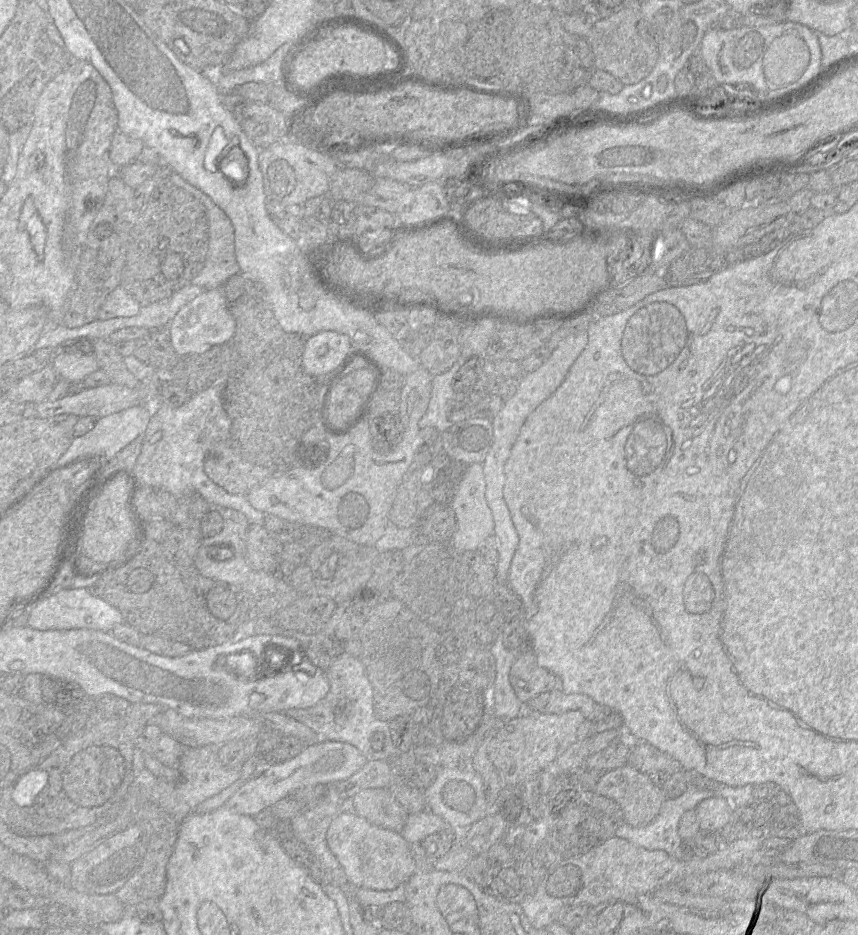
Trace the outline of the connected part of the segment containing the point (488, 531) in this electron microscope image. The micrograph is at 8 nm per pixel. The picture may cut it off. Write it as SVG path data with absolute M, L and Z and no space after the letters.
M482 464L469 465L465 477L450 503L457 518L457 530L450 540L456 551L478 550L485 539L494 535L494 519L486 501L485 491L486 482Z

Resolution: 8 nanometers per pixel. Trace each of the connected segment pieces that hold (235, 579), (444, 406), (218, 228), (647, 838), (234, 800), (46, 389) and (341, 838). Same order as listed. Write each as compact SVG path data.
M200 546L194 567L205 577L220 580L236 586L245 586L252 573L245 556L232 556L225 561L209 558L209 547Z
M462 360L456 362L448 371L432 375L431 396L426 412L418 422L419 428L433 427L438 432L444 432L451 425L449 414L451 401L455 392L453 379L462 366Z
M172 171L170 183L174 186L184 189L200 200L205 206L209 218L210 238L205 266L199 275L191 281L191 283L203 287L205 290L221 288L229 278L240 273L240 266L235 253L234 226L226 213L219 206L217 206L208 195L191 185L180 174Z
M688 787L681 796L666 798L658 816L648 825L632 827L622 823L615 835L647 850L661 850L676 860L682 860L684 851L679 821L686 811L696 809L701 801L713 795L713 791Z
M321 740L307 745L294 758L277 762L260 776L248 780L227 801L226 806L236 813L254 817L280 799L292 796L300 789L316 785L331 785L345 780L360 770L367 761L368 759L349 743Z
M48 365L40 371L31 373L21 378L20 380L15 382L8 391L2 393L10 402L40 403L48 399L58 380L58 375L56 374L52 365Z
M340 812L331 822L326 840L351 885L373 890L393 890L417 872L410 845L401 833L376 826L356 813Z

